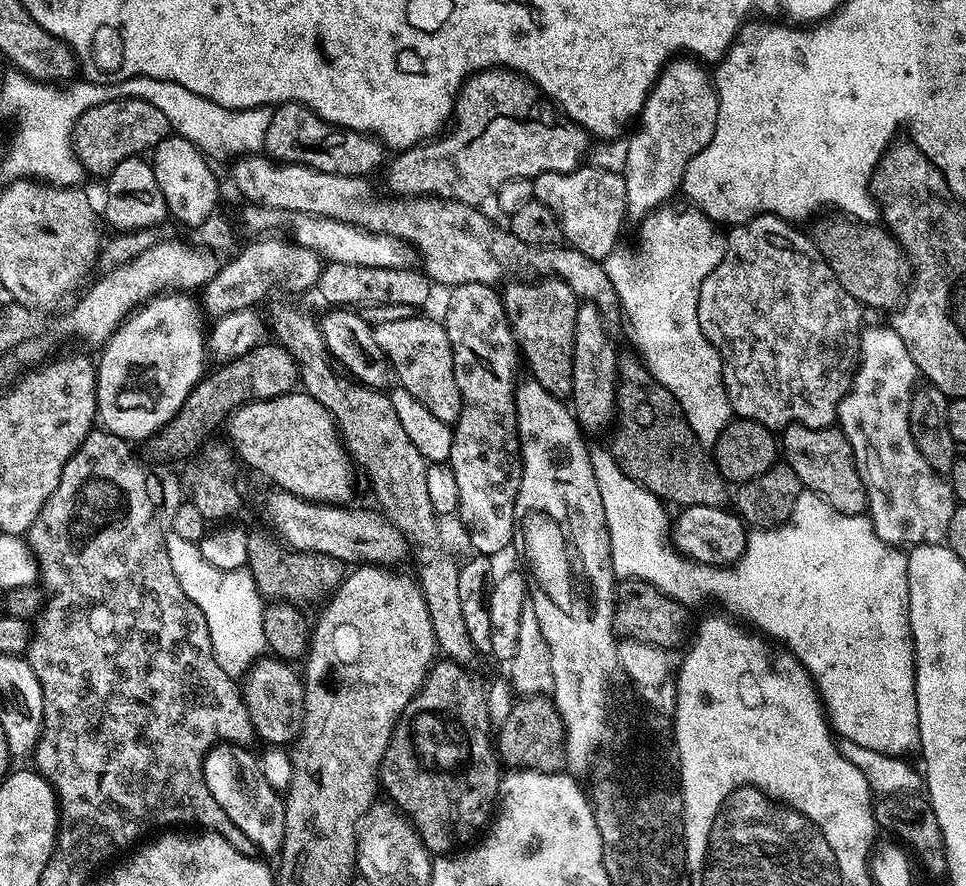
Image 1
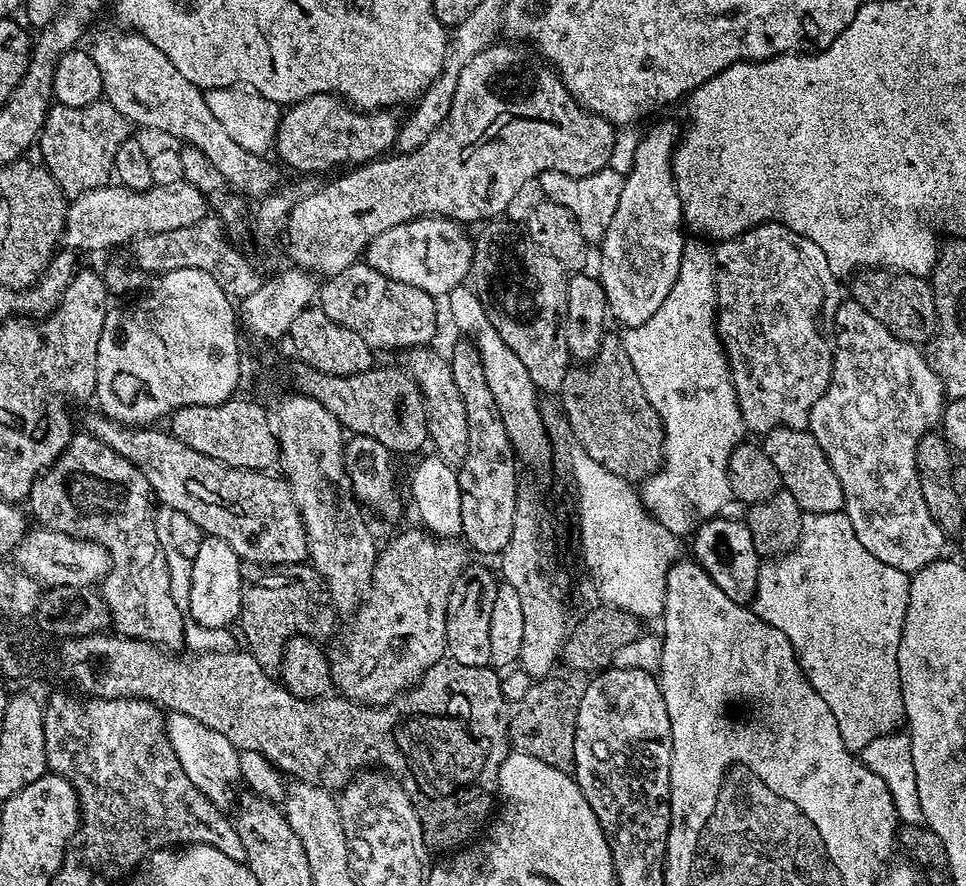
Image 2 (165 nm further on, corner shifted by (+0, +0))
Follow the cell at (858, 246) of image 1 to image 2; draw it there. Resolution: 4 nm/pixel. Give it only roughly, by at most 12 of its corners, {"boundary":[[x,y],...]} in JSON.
{"boundary":[[857,271],[851,299],[894,338],[924,346],[936,335],[925,277]]}

